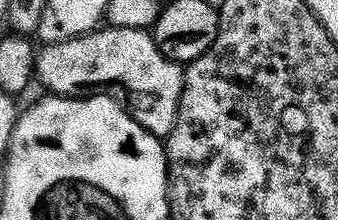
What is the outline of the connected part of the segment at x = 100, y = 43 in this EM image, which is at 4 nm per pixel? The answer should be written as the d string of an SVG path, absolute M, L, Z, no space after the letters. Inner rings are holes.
M99 26L83 36L73 36L55 44L42 44L36 52L36 80L56 96L81 98L87 94L97 94L120 98L140 126L148 129L153 136L165 138L174 129L178 117L184 72L154 45L154 37L149 31Z

